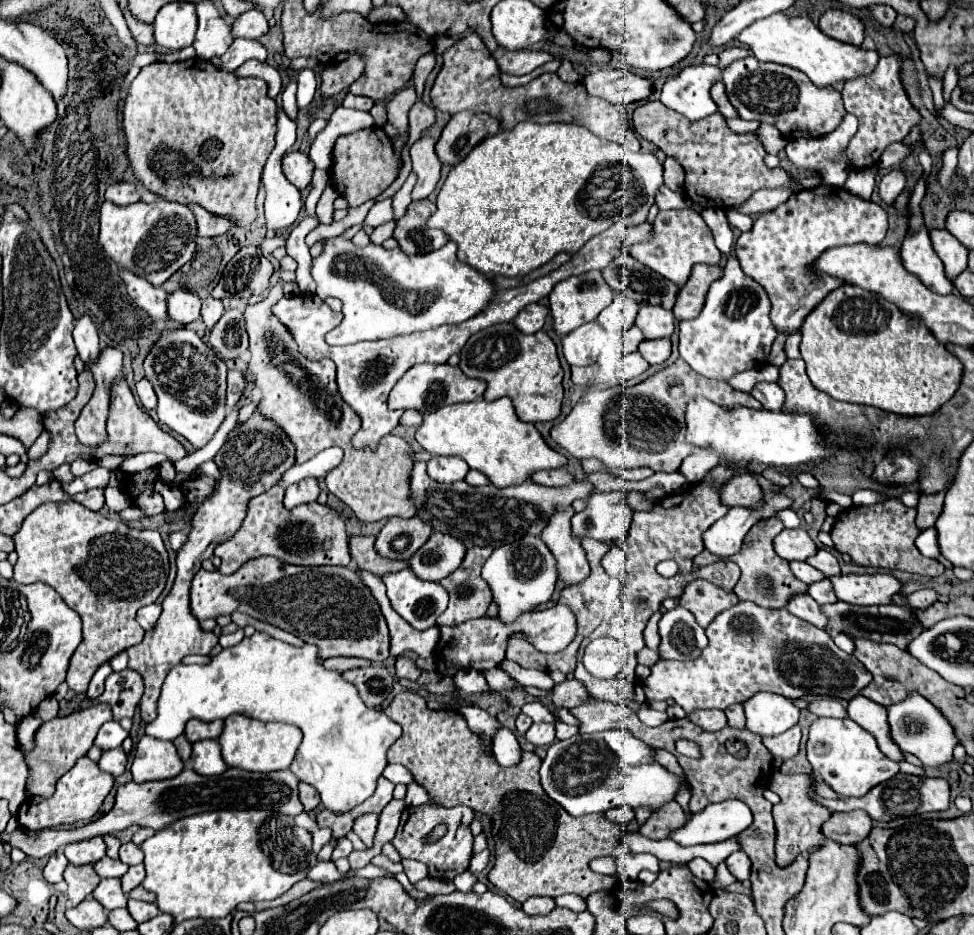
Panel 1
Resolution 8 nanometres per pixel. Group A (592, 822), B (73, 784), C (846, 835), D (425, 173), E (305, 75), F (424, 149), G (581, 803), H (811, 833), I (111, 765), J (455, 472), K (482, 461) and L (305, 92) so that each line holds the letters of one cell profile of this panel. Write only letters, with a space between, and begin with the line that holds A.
A
B
C
D F
E L
G
H
I
J
K

